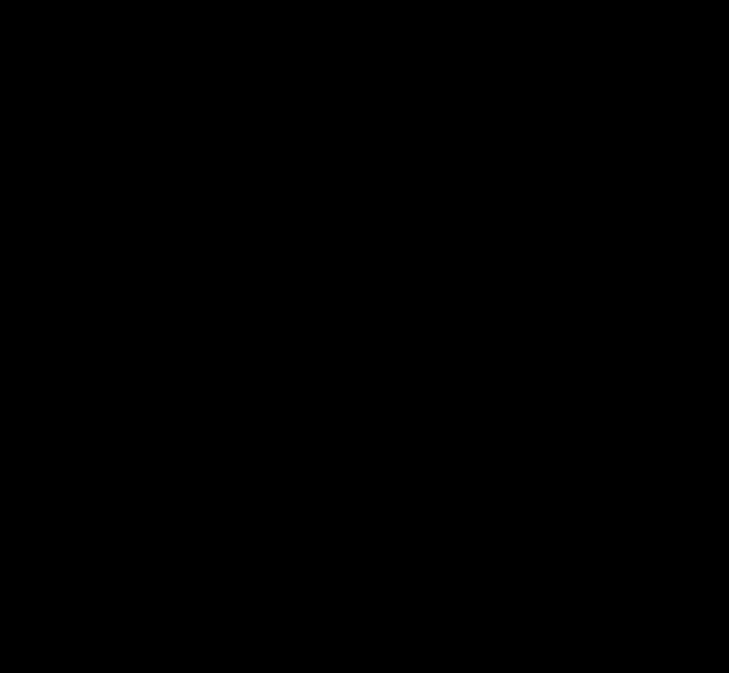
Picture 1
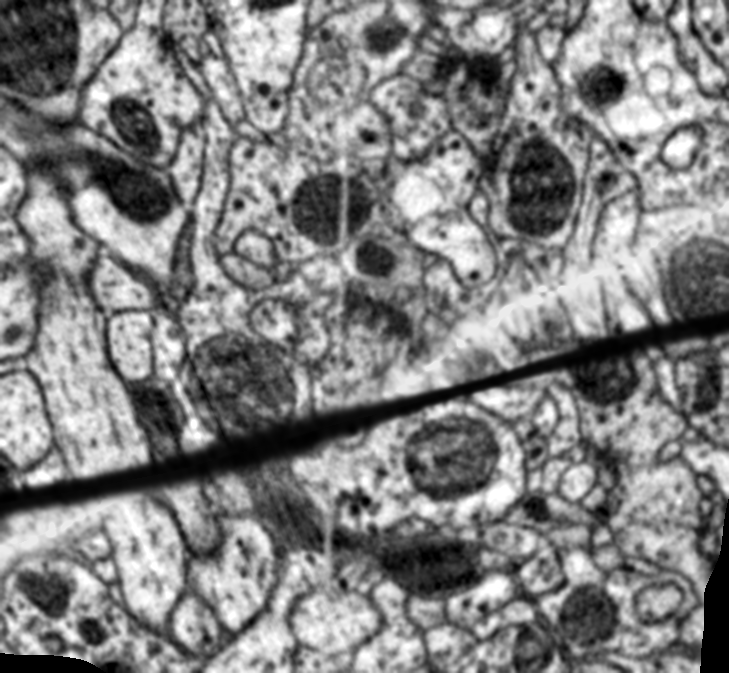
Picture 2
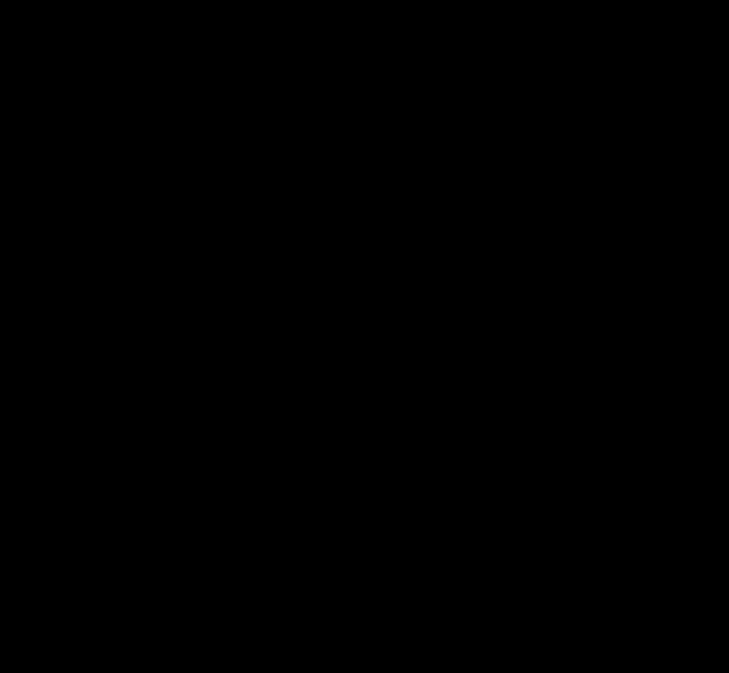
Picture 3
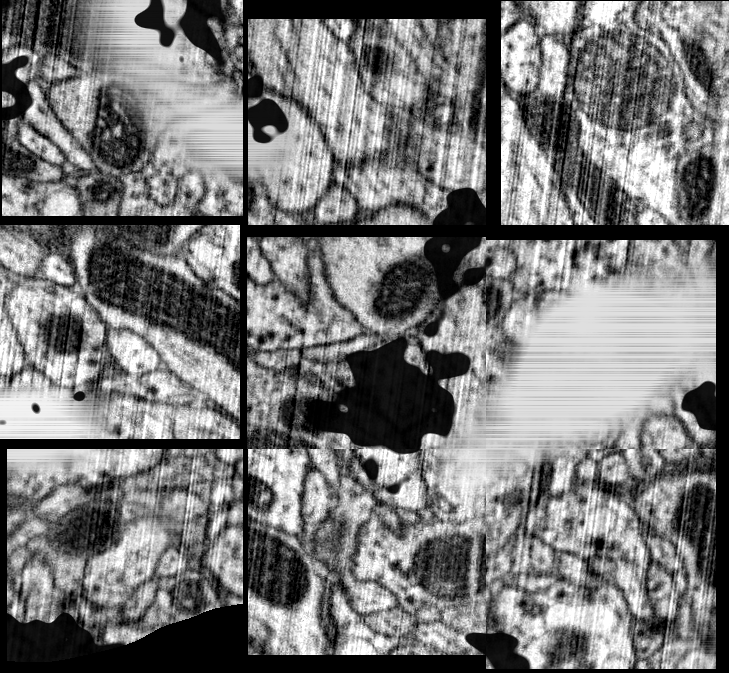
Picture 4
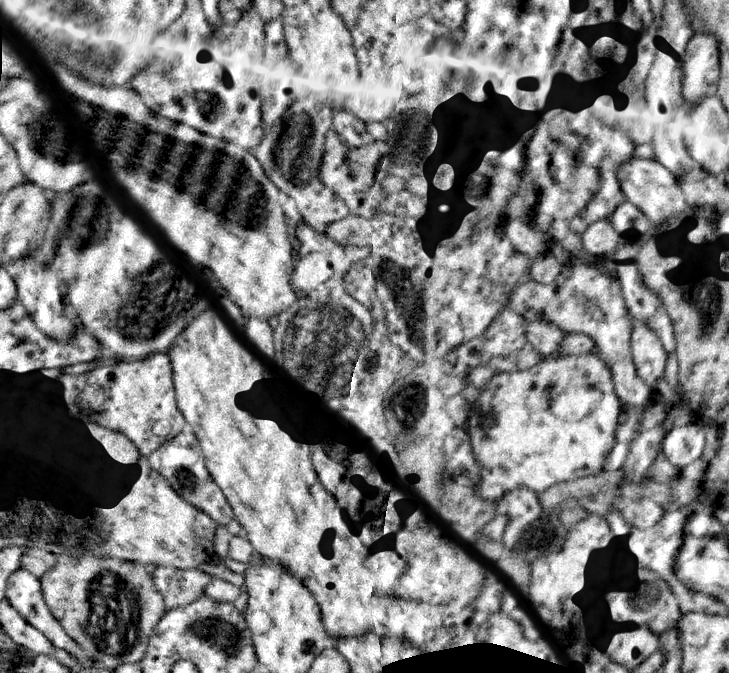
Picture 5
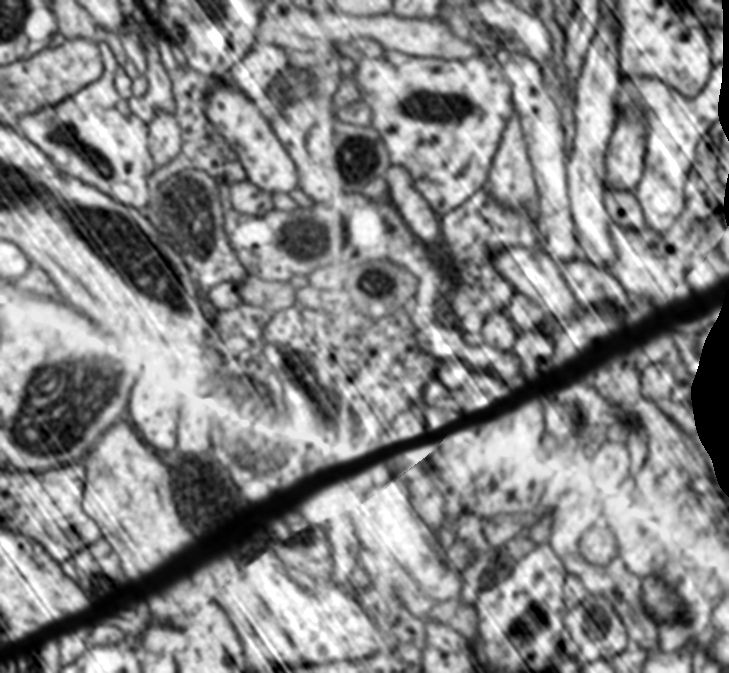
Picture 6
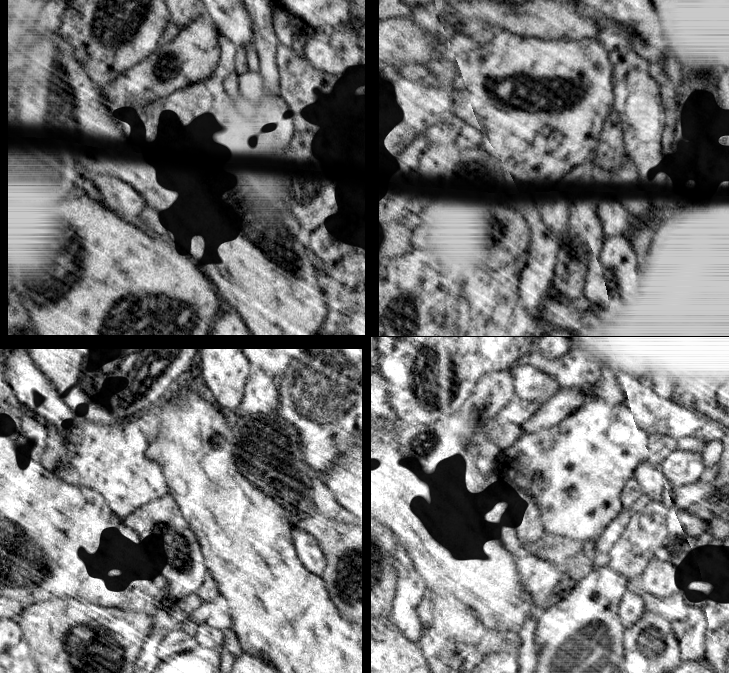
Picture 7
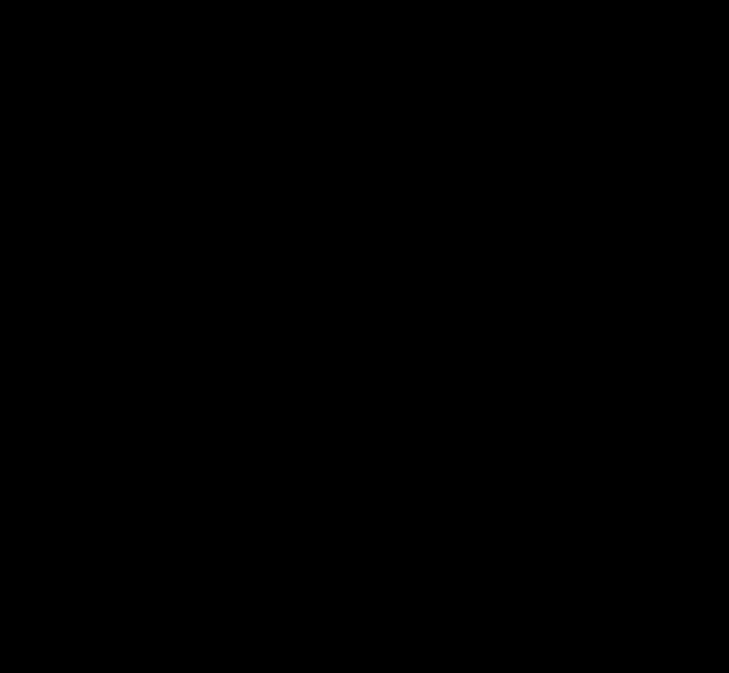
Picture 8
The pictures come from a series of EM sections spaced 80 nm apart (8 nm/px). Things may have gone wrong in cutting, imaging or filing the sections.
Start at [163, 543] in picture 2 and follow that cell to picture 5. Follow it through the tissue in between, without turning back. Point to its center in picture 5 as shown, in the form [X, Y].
[283, 623]

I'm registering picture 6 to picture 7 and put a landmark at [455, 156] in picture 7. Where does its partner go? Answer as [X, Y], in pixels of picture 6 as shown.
[337, 130]

